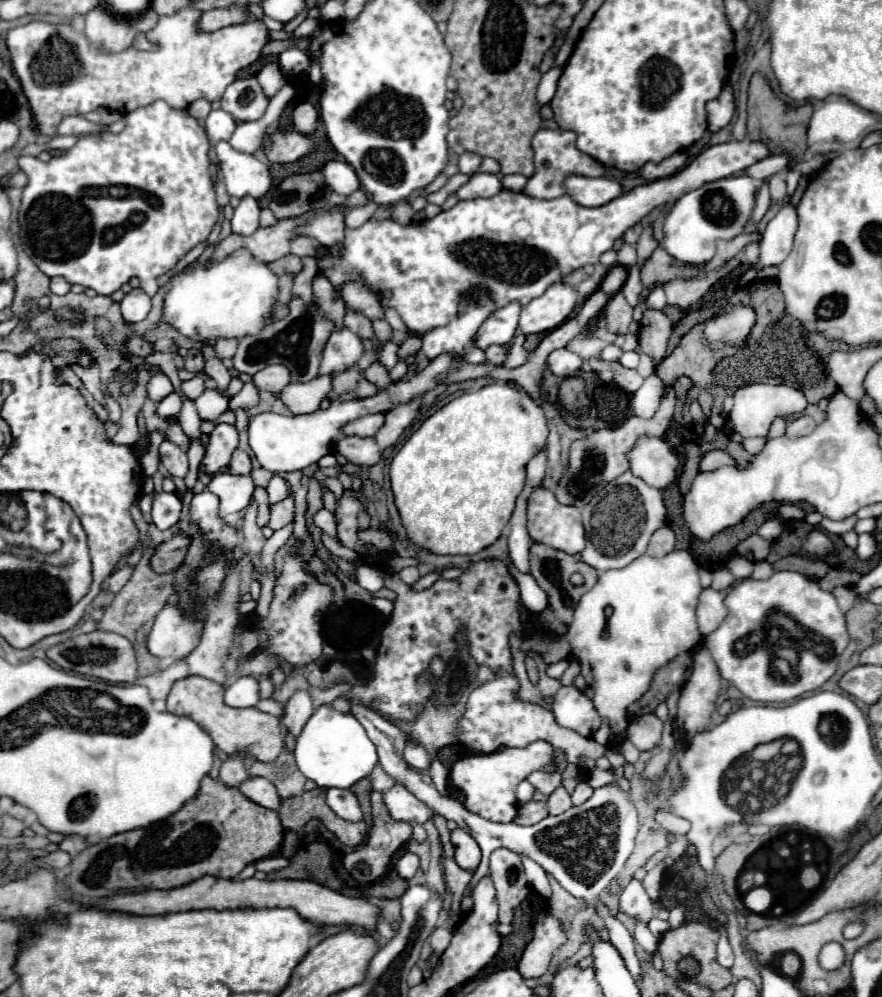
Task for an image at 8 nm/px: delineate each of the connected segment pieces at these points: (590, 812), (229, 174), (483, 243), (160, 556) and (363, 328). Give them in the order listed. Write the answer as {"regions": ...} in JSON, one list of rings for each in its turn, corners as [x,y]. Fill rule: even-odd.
{"regions":[[[[352,703],[350,713],[360,721],[360,725],[366,729],[370,741],[376,745],[378,761],[380,761],[382,769],[388,775],[392,775],[398,783],[404,783],[406,789],[414,797],[418,797],[422,803],[432,807],[438,815],[442,815],[450,821],[456,821],[458,827],[462,827],[464,831],[468,831],[476,839],[476,843],[482,849],[482,861],[480,861],[480,865],[472,877],[472,887],[486,875],[486,861],[490,859],[490,853],[494,849],[506,847],[514,853],[522,853],[522,855],[530,857],[546,873],[550,873],[568,893],[572,893],[576,899],[586,901],[588,905],[592,905],[598,911],[598,915],[604,919],[604,925],[610,933],[612,945],[616,945],[618,953],[624,957],[624,963],[628,965],[628,971],[632,973],[632,977],[636,977],[636,979],[644,977],[640,959],[636,957],[636,951],[634,951],[634,937],[608,911],[608,907],[600,901],[602,891],[624,869],[624,865],[626,865],[626,861],[634,849],[634,837],[638,831],[638,817],[636,817],[636,809],[634,809],[626,791],[618,789],[614,783],[608,787],[594,789],[594,795],[586,803],[582,803],[578,807],[570,807],[562,815],[546,817],[540,823],[530,825],[530,827],[522,827],[518,823],[494,823],[494,821],[488,821],[480,815],[466,811],[458,799],[454,799],[452,796],[438,795],[436,787],[432,785],[432,781],[426,773],[420,775],[418,771],[408,769],[408,765],[402,757],[404,747],[406,747],[406,735],[394,723],[390,723],[386,717],[382,717],[380,713],[376,713],[374,709],[370,709],[362,703]]],[[[228,141],[216,143],[220,175],[224,167],[224,185],[230,197],[254,197],[260,199],[268,193],[272,185],[272,177],[268,165],[256,159],[254,155],[240,153],[230,147]]],[[[748,137],[714,145],[676,175],[638,185],[622,197],[594,209],[576,205],[568,195],[534,199],[526,193],[502,189],[488,199],[458,201],[434,219],[410,223],[408,227],[392,219],[370,219],[360,229],[346,229],[342,247],[330,247],[326,249],[328,257],[318,257],[320,275],[332,281],[336,295],[344,283],[360,277],[370,289],[378,291],[382,305],[394,307],[406,327],[422,335],[450,321],[462,293],[466,293],[470,285],[490,287],[490,297],[498,307],[512,301],[528,305],[532,297],[540,297],[548,285],[560,281],[564,275],[586,263],[598,263],[600,255],[612,249],[614,241],[654,207],[674,203],[684,193],[704,183],[736,175],[766,157],[770,157],[770,149],[762,141],[750,141]],[[386,289],[392,291],[390,299],[382,297]]],[[[176,535],[170,541],[160,543],[156,547],[152,559],[150,559],[152,569],[156,573],[170,573],[170,571],[174,571],[182,563],[188,545],[190,545],[190,539],[182,537],[182,535]]],[[[346,307],[346,315],[344,315],[344,325],[348,329],[352,329],[356,335],[360,335],[362,339],[370,339],[374,337],[374,329],[372,329],[372,321],[358,313],[358,311],[352,311],[350,307]]]]}

